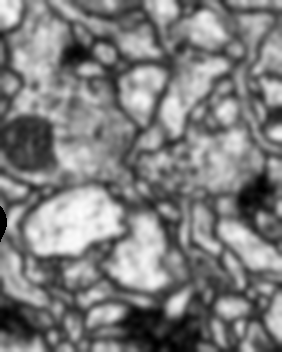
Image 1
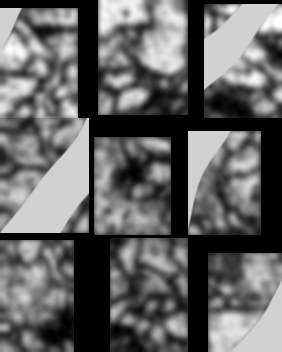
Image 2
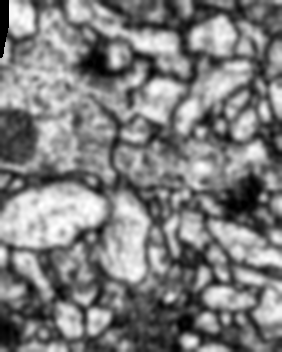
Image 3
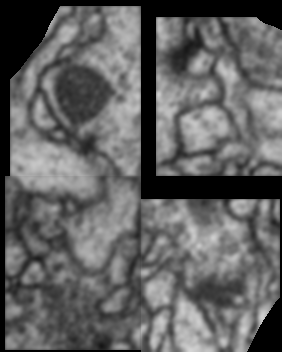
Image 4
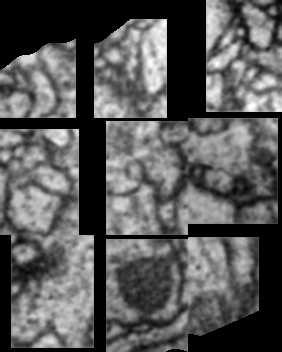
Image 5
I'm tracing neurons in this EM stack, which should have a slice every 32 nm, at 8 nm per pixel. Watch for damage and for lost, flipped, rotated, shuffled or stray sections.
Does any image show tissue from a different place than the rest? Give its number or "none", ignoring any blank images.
none

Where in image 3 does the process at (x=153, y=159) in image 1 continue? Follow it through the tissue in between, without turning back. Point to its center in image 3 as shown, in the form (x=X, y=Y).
(x=174, y=160)

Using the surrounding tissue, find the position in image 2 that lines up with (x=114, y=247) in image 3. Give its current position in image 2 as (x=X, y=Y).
(x=150, y=44)

